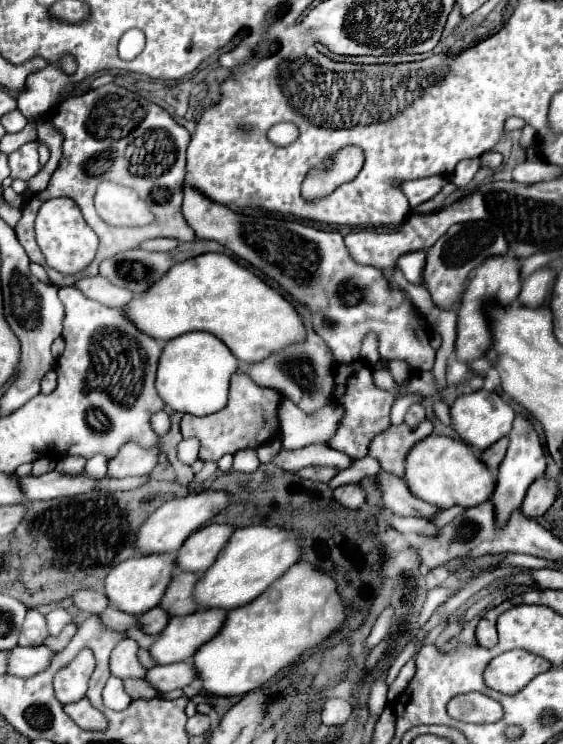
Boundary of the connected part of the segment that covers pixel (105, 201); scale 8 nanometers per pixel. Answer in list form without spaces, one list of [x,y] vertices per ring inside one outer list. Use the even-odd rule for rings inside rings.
[[[101,183],[95,195],[95,207],[99,217],[111,225],[147,225],[153,219],[133,189],[113,183]]]

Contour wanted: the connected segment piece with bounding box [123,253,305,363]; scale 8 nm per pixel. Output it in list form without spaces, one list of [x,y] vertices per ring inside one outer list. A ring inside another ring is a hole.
[[[203,253],[197,257],[185,259],[181,263],[175,263],[147,291],[135,295],[123,307],[123,313],[141,333],[147,333],[149,337],[157,341],[169,341],[187,331],[213,333],[231,349],[231,353],[239,359],[239,363],[261,361],[263,357],[267,357],[267,353],[275,349],[283,349],[283,345],[299,343],[305,337],[305,327],[295,307],[283,295],[279,295],[275,289],[263,283],[255,273],[251,273],[247,267],[239,265],[235,259],[223,253]]]

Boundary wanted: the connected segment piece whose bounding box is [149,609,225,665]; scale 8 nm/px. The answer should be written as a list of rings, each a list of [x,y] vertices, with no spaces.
[[[205,609],[205,611],[195,611],[187,617],[171,617],[169,625],[157,635],[155,643],[149,647],[151,657],[155,663],[177,663],[177,661],[187,661],[193,657],[193,653],[209,641],[209,637],[215,637],[215,631],[221,629],[225,621],[225,611],[223,609]]]

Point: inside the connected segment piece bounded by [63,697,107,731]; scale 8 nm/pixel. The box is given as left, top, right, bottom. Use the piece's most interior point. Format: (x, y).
(87, 717)

